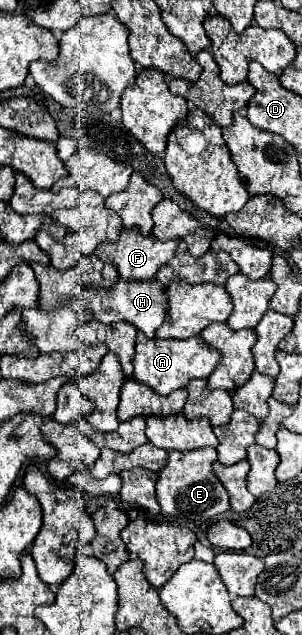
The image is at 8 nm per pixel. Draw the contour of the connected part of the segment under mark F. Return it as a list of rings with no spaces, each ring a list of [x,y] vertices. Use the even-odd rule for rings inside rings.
[[[122,230],[117,241],[105,241],[95,249],[103,261],[117,265],[119,277],[123,279],[153,279],[161,265],[165,265],[179,245],[179,241],[159,241],[155,237],[143,237],[139,233]]]

